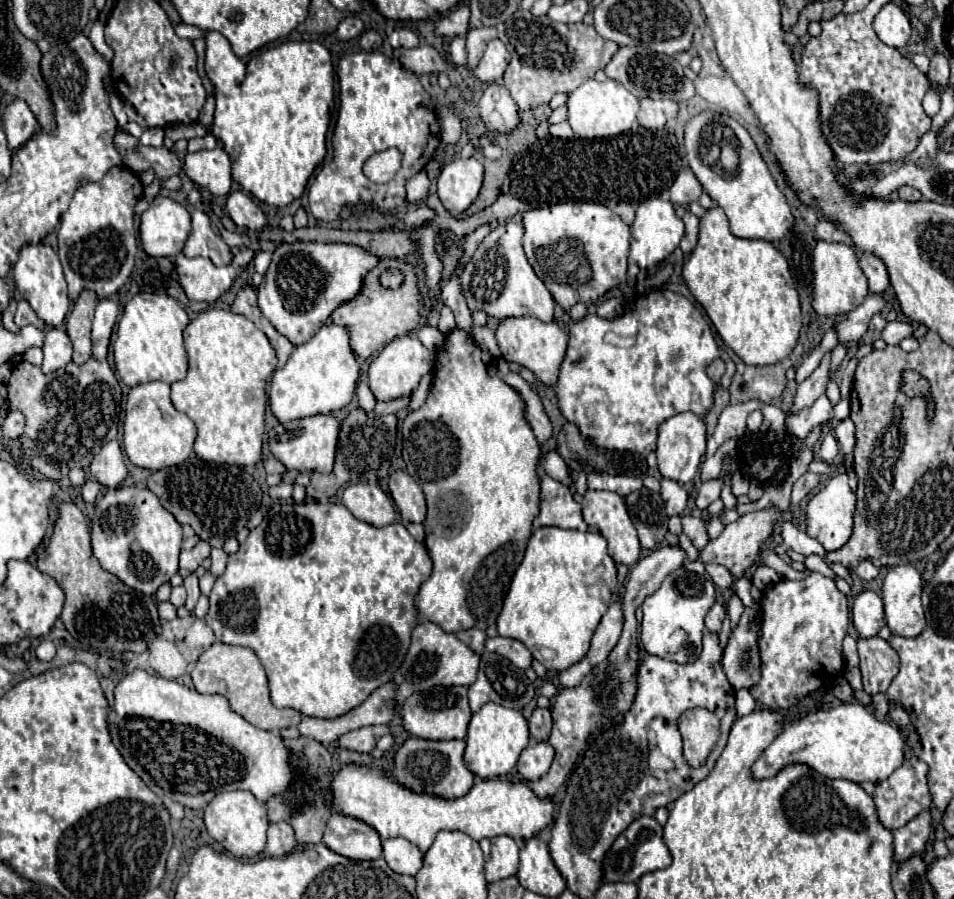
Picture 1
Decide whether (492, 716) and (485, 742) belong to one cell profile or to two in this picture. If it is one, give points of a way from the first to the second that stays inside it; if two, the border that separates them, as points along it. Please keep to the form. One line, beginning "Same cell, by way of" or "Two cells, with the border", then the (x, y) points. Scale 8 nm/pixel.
Same cell, by way of (491, 729)

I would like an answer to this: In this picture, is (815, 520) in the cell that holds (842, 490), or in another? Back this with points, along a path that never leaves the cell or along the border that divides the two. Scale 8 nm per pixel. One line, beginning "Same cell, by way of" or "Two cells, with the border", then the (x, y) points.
Same cell, by way of (832, 507)

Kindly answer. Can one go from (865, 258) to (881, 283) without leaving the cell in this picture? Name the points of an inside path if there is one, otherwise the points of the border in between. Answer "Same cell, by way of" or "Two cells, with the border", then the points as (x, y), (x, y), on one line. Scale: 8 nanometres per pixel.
Same cell, by way of (881, 267)

